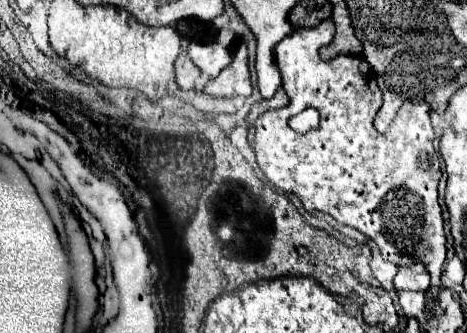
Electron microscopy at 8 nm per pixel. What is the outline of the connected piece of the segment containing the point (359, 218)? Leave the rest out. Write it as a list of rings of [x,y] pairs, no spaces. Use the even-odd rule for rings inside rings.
[[[325,19],[321,21],[317,27],[303,27],[301,31],[293,31],[291,35],[287,35],[277,47],[275,47],[275,61],[279,65],[279,71],[281,71],[281,77],[283,77],[283,89],[287,91],[287,95],[291,97],[291,105],[283,107],[283,109],[275,109],[275,111],[267,111],[263,113],[257,121],[255,121],[255,153],[257,153],[257,163],[261,167],[261,171],[265,173],[265,177],[269,179],[271,185],[275,185],[277,189],[285,191],[285,193],[293,193],[301,199],[303,207],[307,211],[323,211],[323,213],[329,213],[331,217],[335,217],[339,223],[345,223],[345,225],[351,225],[355,229],[359,229],[361,233],[365,233],[369,239],[373,239],[377,243],[377,247],[381,249],[381,255],[383,259],[395,263],[395,265],[411,265],[415,261],[425,261],[429,273],[431,273],[431,287],[429,287],[429,293],[427,295],[437,295],[439,291],[439,277],[441,277],[441,267],[445,263],[445,253],[447,253],[447,247],[445,247],[445,231],[443,231],[443,215],[441,215],[441,207],[439,207],[439,193],[437,193],[437,187],[439,187],[439,179],[441,179],[441,163],[439,163],[439,155],[435,153],[435,147],[433,147],[433,127],[431,127],[431,119],[429,119],[429,105],[427,103],[409,103],[405,101],[405,105],[399,109],[399,113],[395,115],[395,119],[391,121],[391,127],[387,129],[387,133],[379,133],[373,125],[373,119],[377,115],[377,111],[381,109],[381,93],[379,93],[379,87],[377,87],[377,81],[375,81],[375,73],[371,71],[371,67],[367,65],[367,61],[361,57],[361,55],[349,55],[349,53],[339,53],[337,57],[333,57],[331,61],[323,61],[319,57],[319,49],[329,45],[335,37],[335,23],[333,19]],[[307,107],[315,107],[319,111],[319,117],[321,117],[321,123],[317,129],[313,131],[307,131],[307,133],[295,133],[289,125],[287,125],[287,119],[291,115],[297,115],[301,113],[303,109]]]

